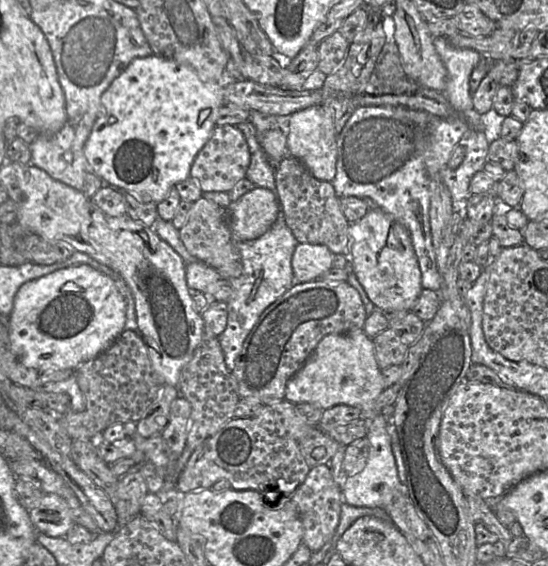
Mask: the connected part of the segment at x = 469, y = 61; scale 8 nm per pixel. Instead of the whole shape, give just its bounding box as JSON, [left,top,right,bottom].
[331,37,488,292]

